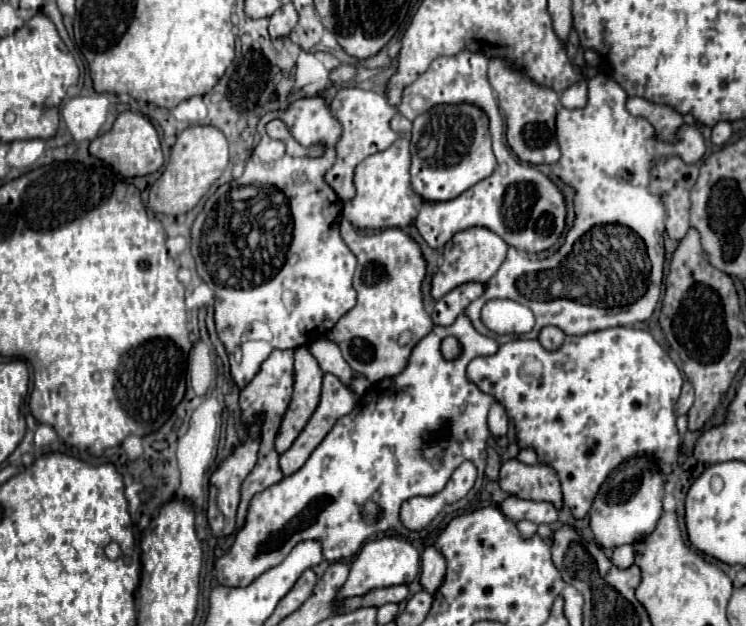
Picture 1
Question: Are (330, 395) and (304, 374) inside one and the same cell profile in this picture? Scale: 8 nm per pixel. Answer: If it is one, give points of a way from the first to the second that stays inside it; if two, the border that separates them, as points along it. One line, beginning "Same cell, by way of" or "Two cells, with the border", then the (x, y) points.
Two cells, with the border (280, 456), (293, 445), (299, 433), (303, 431), (309, 419), (313, 416), (315, 409), (319, 406), (324, 373)

